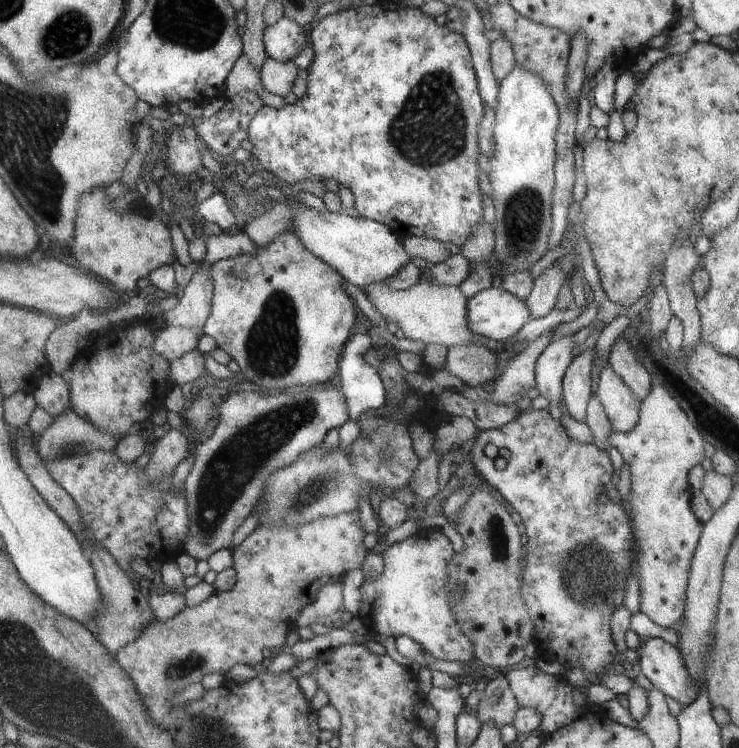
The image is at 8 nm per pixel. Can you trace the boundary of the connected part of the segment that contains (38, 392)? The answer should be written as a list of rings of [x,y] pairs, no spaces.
[[[54,371],[41,377],[32,394],[35,396],[37,404],[42,406],[51,416],[61,416],[65,409],[72,406],[71,382],[66,383],[61,374]]]

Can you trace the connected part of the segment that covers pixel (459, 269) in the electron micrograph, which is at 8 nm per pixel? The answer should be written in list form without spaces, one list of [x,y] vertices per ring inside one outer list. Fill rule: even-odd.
[[[462,254],[452,255],[442,263],[421,270],[419,278],[423,282],[439,284],[439,286],[460,287],[471,274],[471,262]]]

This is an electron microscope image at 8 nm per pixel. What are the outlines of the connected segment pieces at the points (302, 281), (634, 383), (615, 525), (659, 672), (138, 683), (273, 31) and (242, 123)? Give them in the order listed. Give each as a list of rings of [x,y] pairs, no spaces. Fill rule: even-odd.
[[[285,232],[278,235],[274,240],[263,248],[257,247],[257,252],[253,256],[243,254],[237,258],[221,260],[217,264],[212,264],[211,280],[214,286],[214,298],[212,299],[212,311],[210,318],[205,324],[205,334],[211,336],[216,341],[219,348],[223,349],[228,356],[240,367],[242,374],[251,382],[259,386],[263,392],[296,391],[304,386],[315,386],[315,384],[327,384],[327,382],[338,381],[340,367],[340,357],[344,346],[351,335],[351,328],[357,322],[357,308],[351,296],[345,290],[346,278],[337,272],[336,268],[331,268],[320,256],[315,256],[311,249],[308,249],[295,232]]]
[[[619,335],[613,343],[608,355],[608,363],[611,370],[621,378],[621,382],[640,403],[649,392],[651,377],[639,364],[639,360],[635,360],[635,354],[629,350],[627,342],[623,342],[623,336]]]
[[[525,409],[524,411],[515,413],[513,420],[508,422],[507,426],[503,426],[503,428],[480,431],[473,444],[473,448],[469,452],[469,457],[476,472],[480,474],[487,483],[491,484],[493,488],[497,488],[497,490],[503,494],[503,498],[507,500],[507,504],[511,504],[512,510],[519,514],[521,522],[525,527],[525,535],[527,536],[525,556],[523,556],[525,568],[523,568],[523,580],[519,580],[519,584],[521,584],[521,586],[519,586],[519,598],[521,598],[521,602],[530,609],[531,622],[535,624],[535,636],[533,636],[535,644],[533,645],[531,658],[543,658],[549,660],[549,662],[557,662],[557,664],[561,664],[566,670],[581,668],[585,674],[596,680],[599,676],[603,675],[603,670],[606,669],[605,666],[611,663],[617,653],[613,637],[611,636],[610,618],[611,614],[615,612],[615,608],[623,602],[625,577],[627,576],[629,566],[633,564],[632,556],[635,553],[635,548],[633,548],[632,545],[631,521],[629,520],[626,504],[621,502],[619,492],[615,489],[615,486],[611,484],[611,462],[609,461],[608,453],[604,450],[599,450],[593,443],[580,443],[571,440],[571,438],[567,436],[568,429],[570,428],[562,424],[560,420],[553,420],[543,409]],[[487,444],[494,444],[499,448],[500,454],[506,455],[507,465],[503,470],[497,468],[495,459],[491,459],[485,454],[485,446],[487,446]],[[601,493],[605,493],[607,497],[607,501],[604,503],[600,502],[598,499]]]
[[[658,637],[641,638],[635,652],[641,674],[657,690],[682,706],[696,699],[695,684],[675,647]]]
[[[359,510],[319,518],[297,528],[267,528],[259,523],[239,546],[231,550],[238,581],[230,591],[215,591],[201,604],[187,607],[167,622],[154,621],[135,642],[117,650],[115,658],[133,680],[139,696],[149,708],[153,722],[163,722],[175,707],[171,702],[174,693],[181,692],[188,685],[201,684],[203,678],[211,673],[223,675],[236,664],[255,666],[265,660],[270,648],[287,648],[286,638],[295,627],[299,612],[314,601],[319,592],[323,592],[323,586],[343,580],[351,570],[362,570],[365,554],[370,553],[369,549],[363,546],[366,534],[369,533],[359,524]]]
[[[285,17],[273,26],[266,26],[264,41],[268,56],[287,62],[295,60],[307,46],[307,34],[298,22]]]
[[[243,90],[229,97],[219,114],[209,120],[201,119],[194,125],[209,149],[230,161],[231,154],[248,139],[248,128],[263,105],[256,92]]]

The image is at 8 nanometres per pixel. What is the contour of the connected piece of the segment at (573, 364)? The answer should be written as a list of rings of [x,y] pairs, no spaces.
[[[594,346],[584,349],[572,358],[561,379],[562,402],[575,427],[583,427],[585,424],[585,408],[591,394],[589,376],[594,355]]]

